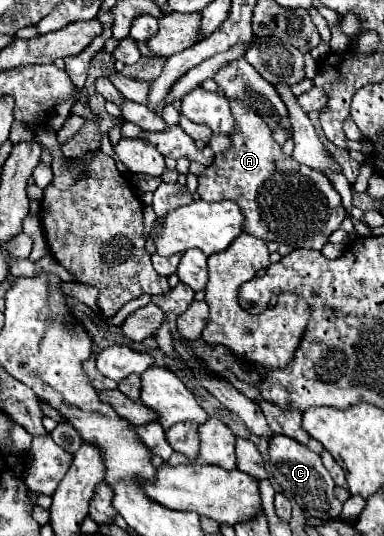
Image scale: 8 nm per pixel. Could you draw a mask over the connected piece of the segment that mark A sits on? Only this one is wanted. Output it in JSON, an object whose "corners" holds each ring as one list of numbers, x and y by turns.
{"corners":[[231,101,231,111,237,121,237,129,231,135,233,145,225,153,215,155,213,165,205,167,203,175,199,175,199,197,203,201,235,201,245,215,243,231,253,237,285,243,293,249,321,251,329,235,347,217,337,189,323,173,285,155,267,123,251,109]]}

